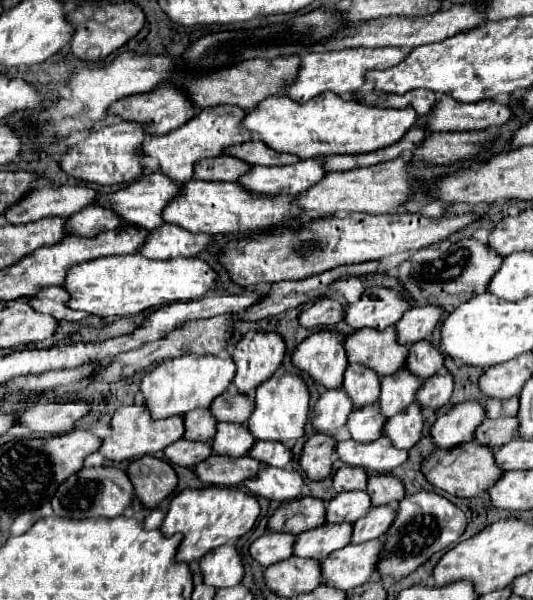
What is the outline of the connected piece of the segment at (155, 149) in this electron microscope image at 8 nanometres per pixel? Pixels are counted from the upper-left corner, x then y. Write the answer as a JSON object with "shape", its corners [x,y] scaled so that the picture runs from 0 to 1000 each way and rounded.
{"shape":[[[409,175],[379,182],[375,192],[368,192],[356,205],[349,205],[349,212],[338,212],[334,218],[319,218],[311,225],[285,225],[281,232],[274,232],[274,245],[266,248],[266,255],[293,262],[300,268],[300,282],[308,292],[323,295],[326,302],[353,305],[356,295],[364,292],[364,275],[375,265],[420,258],[428,245],[473,232],[473,222],[454,212],[462,188],[465,185],[447,175]]]}

